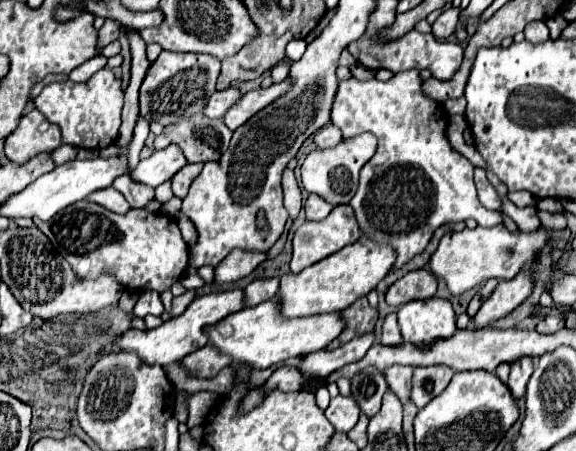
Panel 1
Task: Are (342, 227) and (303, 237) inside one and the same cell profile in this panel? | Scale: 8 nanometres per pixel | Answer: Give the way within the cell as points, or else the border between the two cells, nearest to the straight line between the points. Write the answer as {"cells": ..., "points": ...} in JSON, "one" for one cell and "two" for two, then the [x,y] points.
{"cells":"one","points":[[342,230]]}

